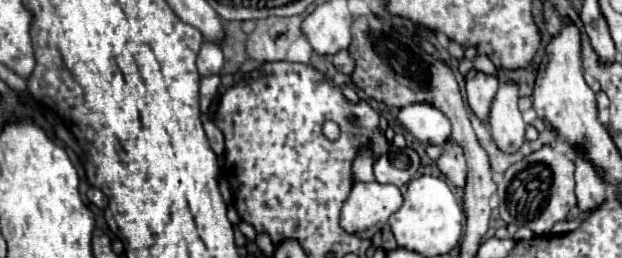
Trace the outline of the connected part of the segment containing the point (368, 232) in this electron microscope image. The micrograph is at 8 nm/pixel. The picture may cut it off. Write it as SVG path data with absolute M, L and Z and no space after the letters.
M355 183L349 199L341 209L341 227L361 239L371 239L383 229L389 215L403 203L401 191L395 185Z

